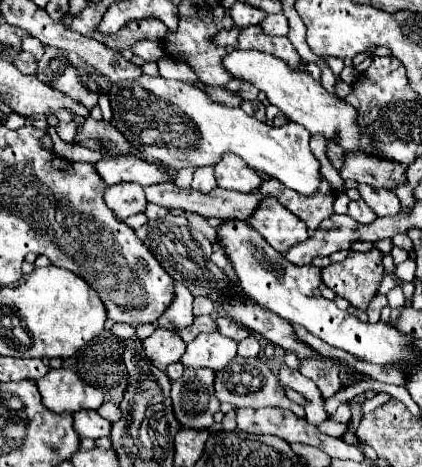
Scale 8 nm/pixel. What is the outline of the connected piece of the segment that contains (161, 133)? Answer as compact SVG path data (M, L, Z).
M141 76L133 82L113 84L109 100L113 106L113 124L129 140L133 150L167 168L183 170L209 166L217 164L223 154L233 152L261 178L275 178L303 196L319 192L321 162L311 152L311 134L295 122L287 122L279 128L259 122L241 108L227 108L211 102L197 86L165 80L161 76Z

